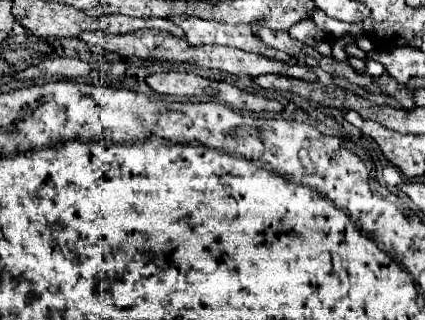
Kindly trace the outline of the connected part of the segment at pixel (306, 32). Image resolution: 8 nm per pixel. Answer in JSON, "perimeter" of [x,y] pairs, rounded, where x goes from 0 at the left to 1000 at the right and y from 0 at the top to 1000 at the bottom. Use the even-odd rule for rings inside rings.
{"perimeter":[[[715,59],[715,66],[696,72],[692,84],[682,84],[678,103],[696,128],[706,128],[706,134],[734,147],[734,153],[744,153],[753,172],[762,172],[762,178],[781,172],[781,128],[776,128],[776,116],[762,97],[753,97],[744,84],[744,72]]]}

